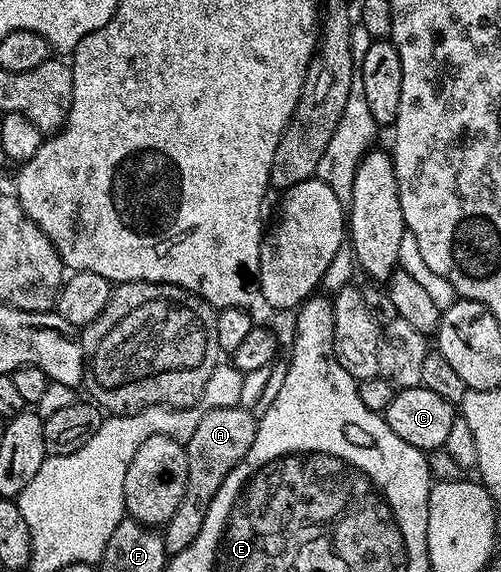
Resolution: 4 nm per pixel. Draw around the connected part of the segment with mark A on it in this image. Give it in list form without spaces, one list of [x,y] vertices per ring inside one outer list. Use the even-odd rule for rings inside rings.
[[[226,407],[213,409],[201,417],[193,437],[185,441],[187,453],[187,484],[185,497],[181,497],[181,505],[177,505],[177,513],[162,528],[161,534],[168,552],[174,553],[185,549],[201,533],[201,525],[205,525],[205,513],[217,497],[217,489],[233,473],[233,469],[249,453],[249,445],[253,445],[253,437],[259,428],[254,410],[246,407]]]

